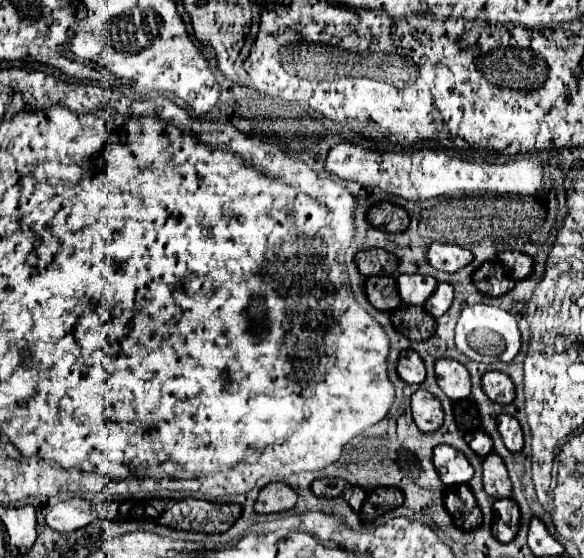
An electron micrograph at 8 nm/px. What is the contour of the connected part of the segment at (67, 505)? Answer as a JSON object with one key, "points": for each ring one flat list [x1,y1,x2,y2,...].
{"points":[[71,497,65,501,59,501,49,513,47,513,47,525,59,533,69,533,69,531,77,531,83,529,91,523,93,519,93,511,89,501,79,499,79,497]]}

